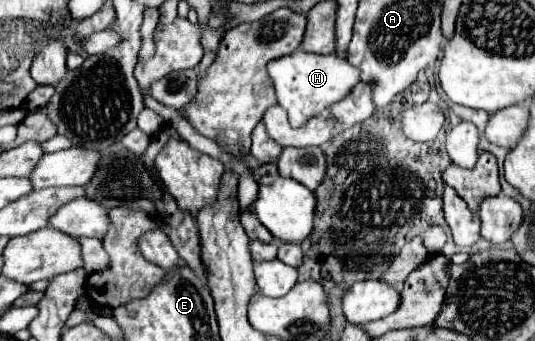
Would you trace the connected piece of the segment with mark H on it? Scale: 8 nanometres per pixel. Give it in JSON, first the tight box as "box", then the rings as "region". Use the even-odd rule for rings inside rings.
{"box":[268,51,358,127],"region":[[[294,51],[290,55],[278,57],[268,63],[268,77],[272,79],[278,105],[288,113],[290,125],[300,127],[310,117],[326,111],[334,101],[342,99],[358,83],[358,69],[338,55],[314,55],[304,51]]]}

